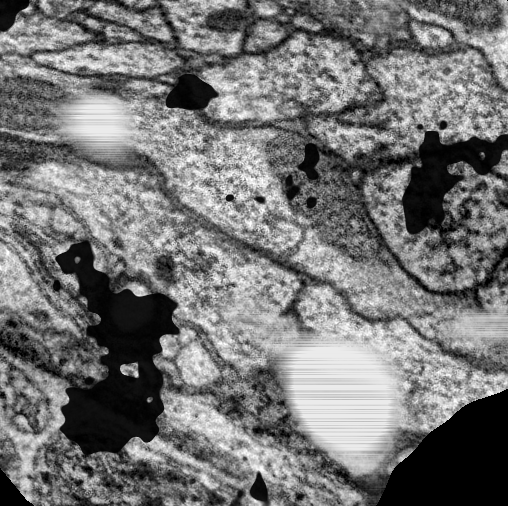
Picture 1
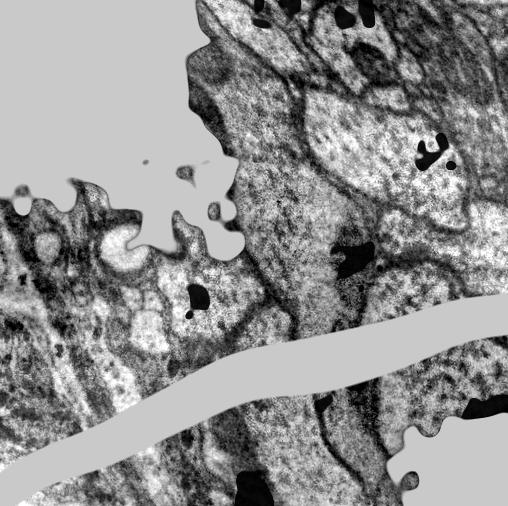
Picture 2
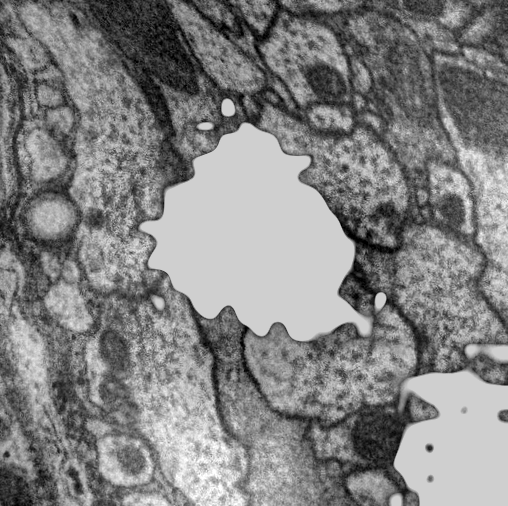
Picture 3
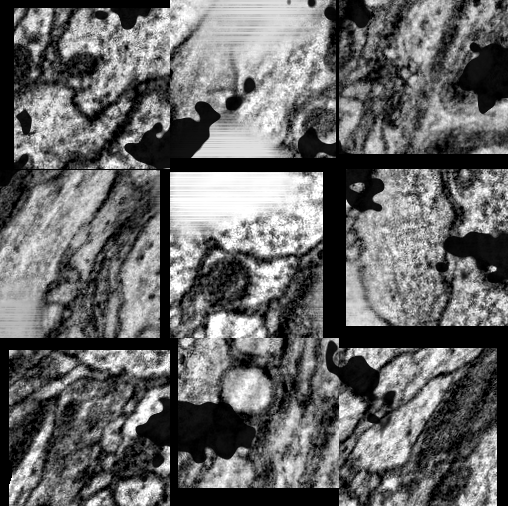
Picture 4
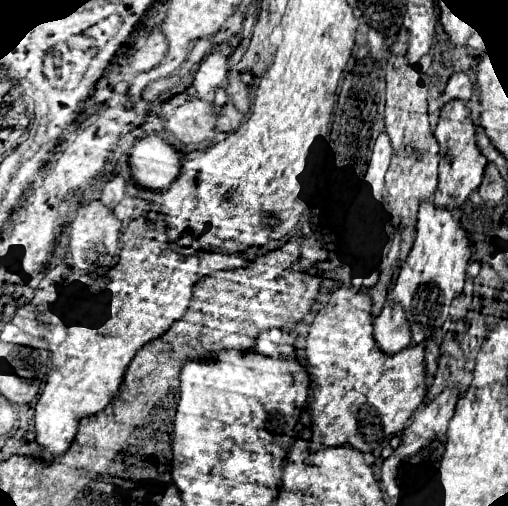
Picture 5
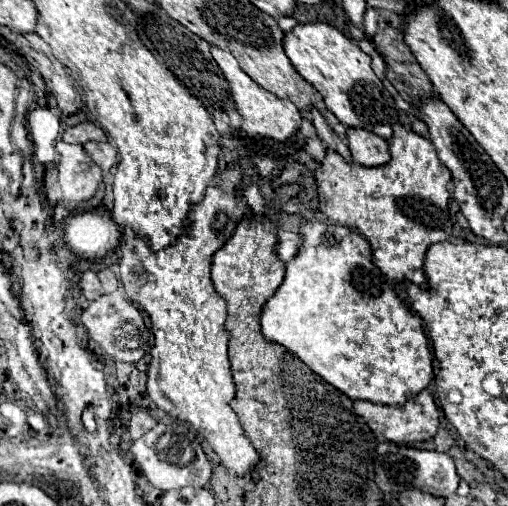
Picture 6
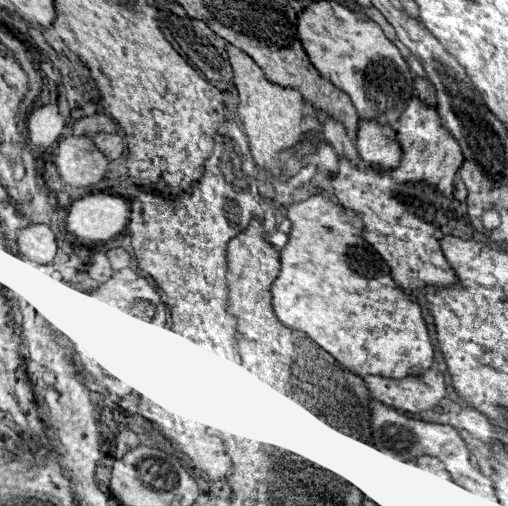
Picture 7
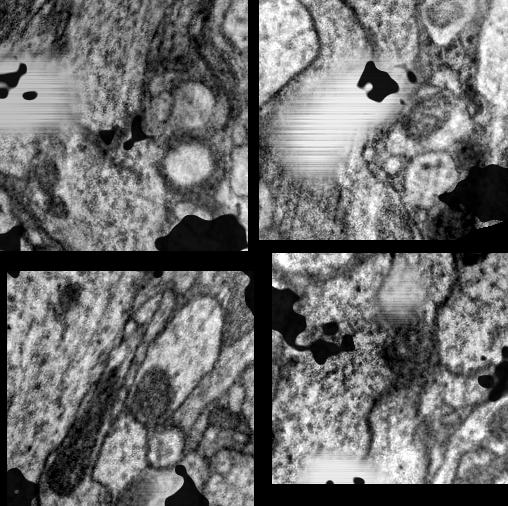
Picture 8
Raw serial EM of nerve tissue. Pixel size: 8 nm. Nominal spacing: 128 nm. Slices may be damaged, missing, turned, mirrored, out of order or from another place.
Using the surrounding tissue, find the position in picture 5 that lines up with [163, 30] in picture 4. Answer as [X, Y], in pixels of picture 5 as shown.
[348, 338]

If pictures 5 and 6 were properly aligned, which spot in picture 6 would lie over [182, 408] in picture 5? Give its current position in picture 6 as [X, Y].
[306, 356]

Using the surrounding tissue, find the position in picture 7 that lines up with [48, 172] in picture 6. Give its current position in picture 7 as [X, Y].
[52, 164]

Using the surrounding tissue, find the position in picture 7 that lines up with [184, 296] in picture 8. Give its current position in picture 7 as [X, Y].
[333, 0]

